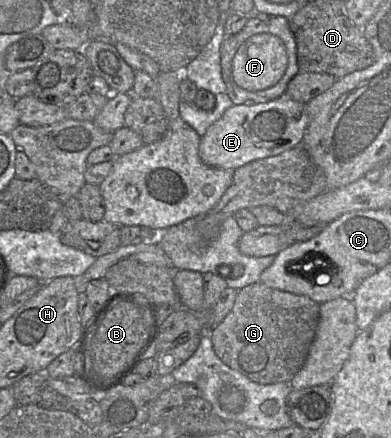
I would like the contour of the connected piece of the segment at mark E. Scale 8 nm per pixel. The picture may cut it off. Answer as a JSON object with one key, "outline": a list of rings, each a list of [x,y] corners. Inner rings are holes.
{"outline":[[[284,96],[255,105],[233,105],[201,137],[200,159],[208,166],[234,171],[256,159],[301,146],[309,124],[305,104]]]}

